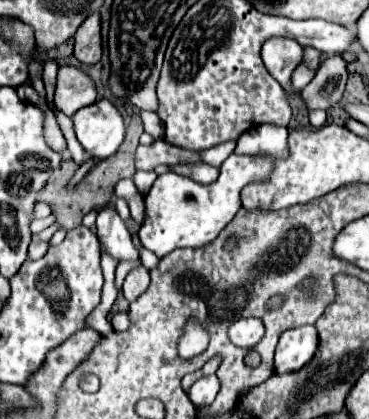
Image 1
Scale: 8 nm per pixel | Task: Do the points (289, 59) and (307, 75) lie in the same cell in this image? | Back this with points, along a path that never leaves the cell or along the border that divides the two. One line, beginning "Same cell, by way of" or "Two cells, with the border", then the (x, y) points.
Two cells, with the border (298, 94), (297, 90), (292, 86), (291, 77), (293, 71), (301, 63)

